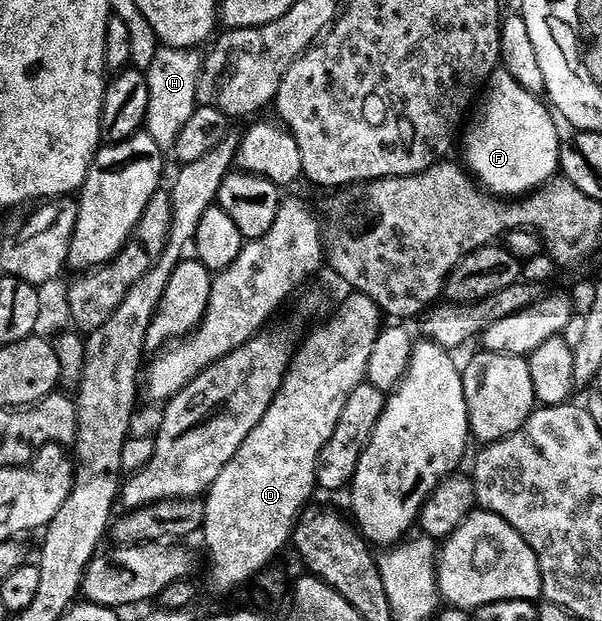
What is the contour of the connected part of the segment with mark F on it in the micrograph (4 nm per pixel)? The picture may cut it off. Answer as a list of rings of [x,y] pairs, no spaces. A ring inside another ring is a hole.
[[[496,68],[486,82],[485,93],[486,89],[487,98],[467,133],[466,168],[488,194],[496,193],[491,194],[496,198],[522,198],[560,172],[561,140],[556,118],[552,110],[536,94],[525,91],[507,69]]]

